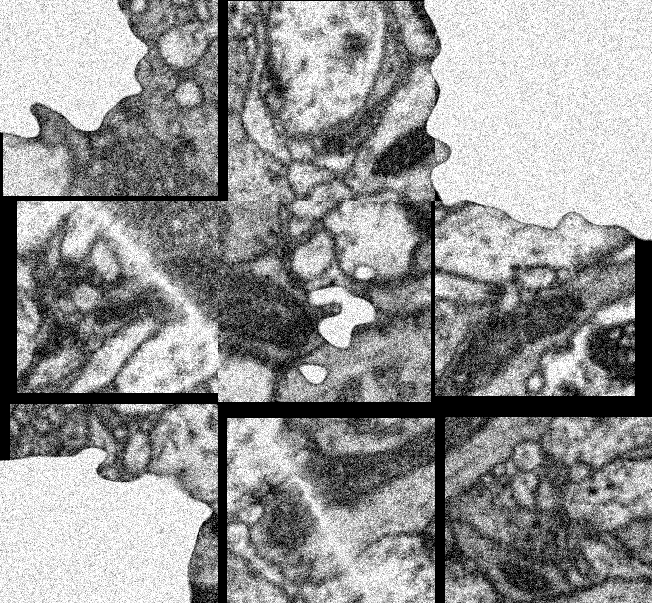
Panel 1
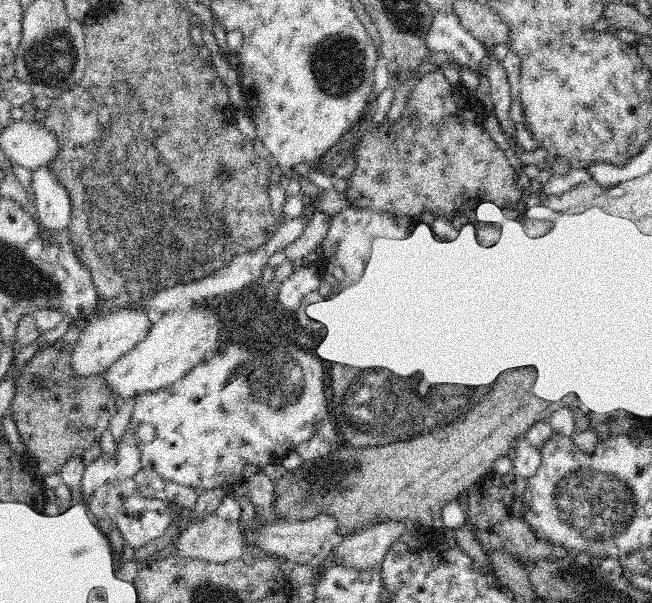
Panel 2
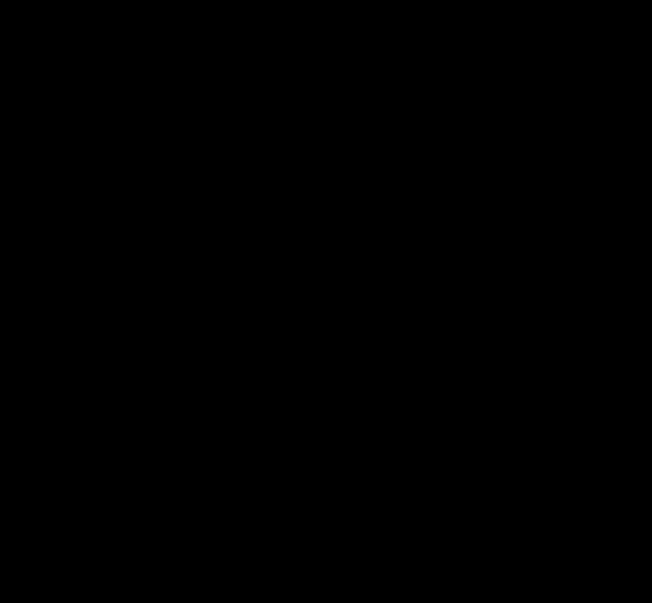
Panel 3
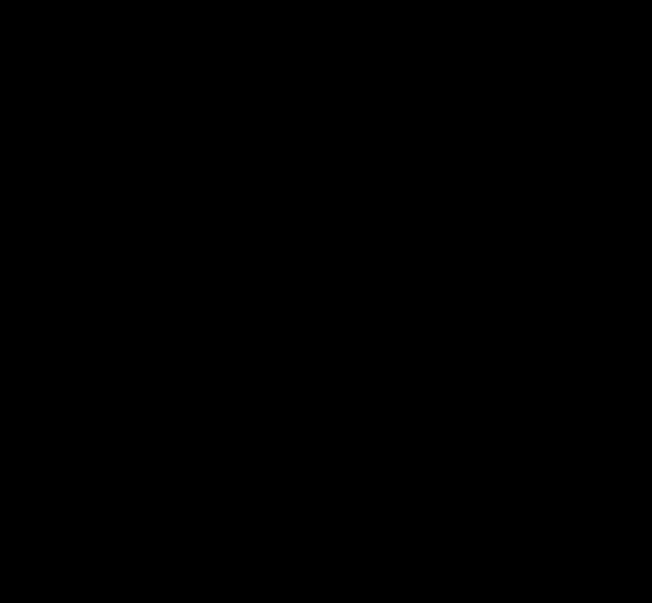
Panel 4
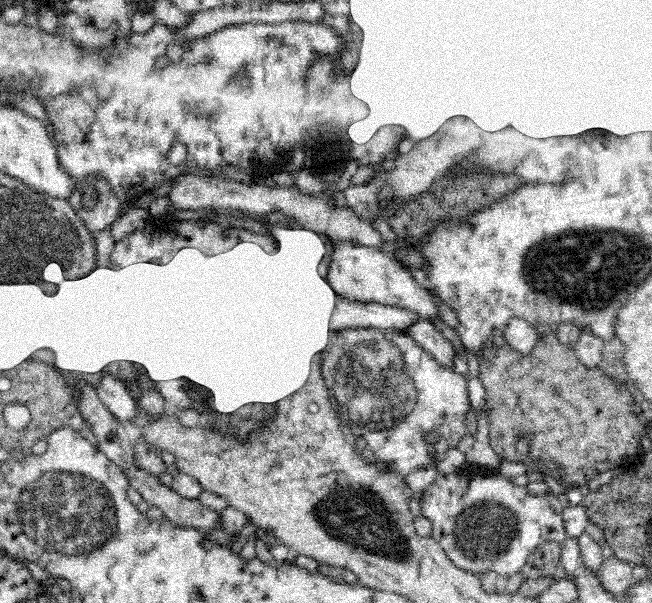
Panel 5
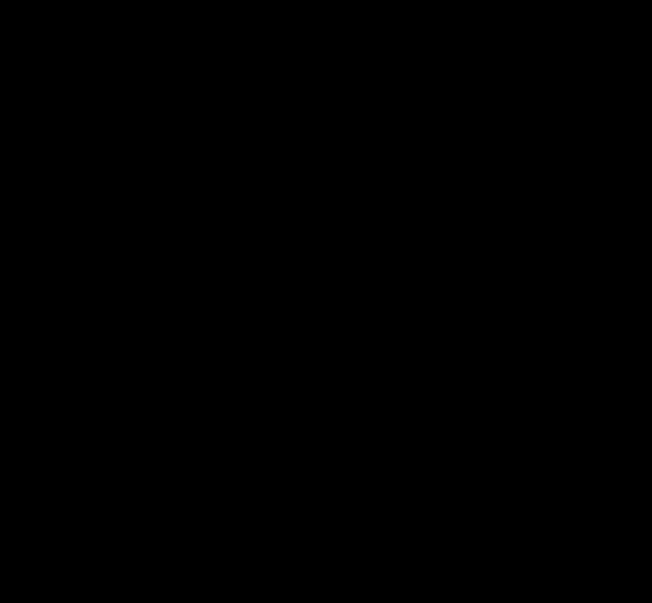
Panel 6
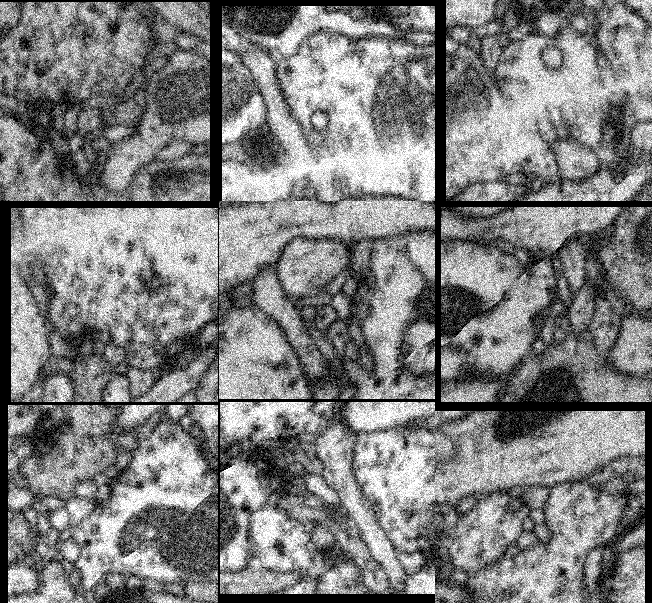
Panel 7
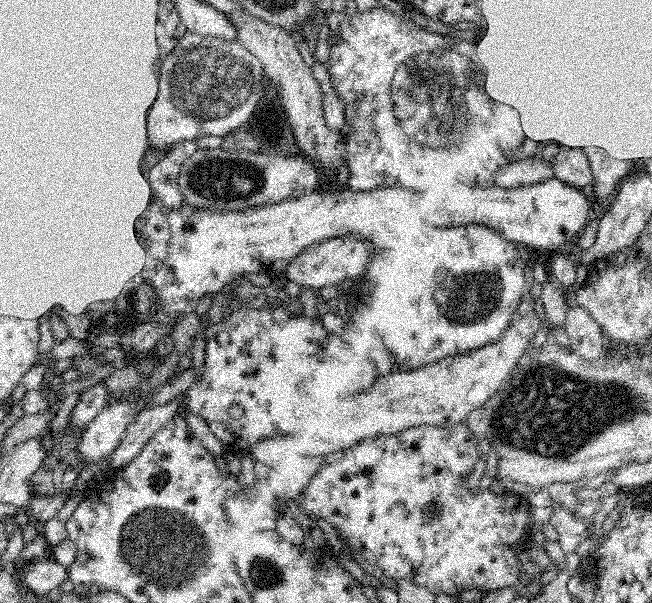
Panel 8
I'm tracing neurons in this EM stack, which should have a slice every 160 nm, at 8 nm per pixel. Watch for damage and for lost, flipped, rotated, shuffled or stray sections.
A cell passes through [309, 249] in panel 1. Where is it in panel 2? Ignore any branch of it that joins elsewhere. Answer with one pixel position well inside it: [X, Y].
[306, 280]

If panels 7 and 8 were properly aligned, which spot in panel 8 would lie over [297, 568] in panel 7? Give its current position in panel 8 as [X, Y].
[277, 585]

